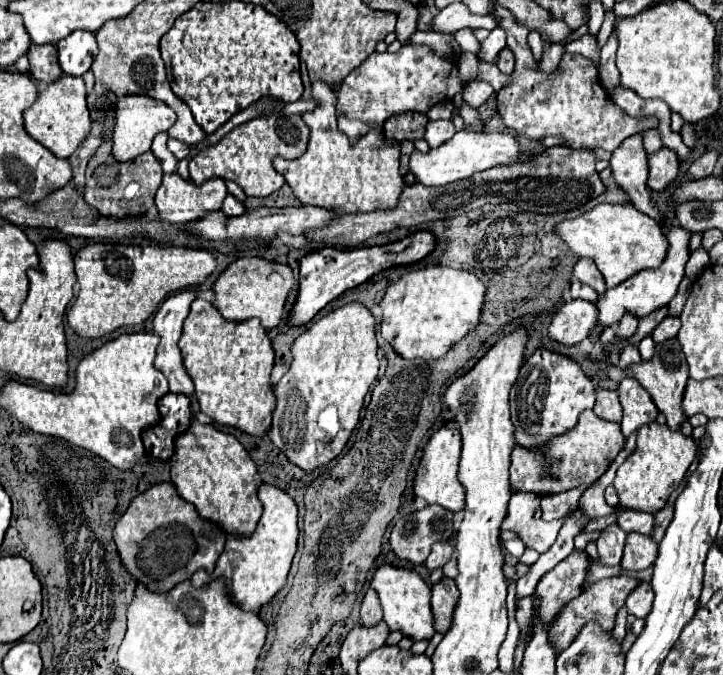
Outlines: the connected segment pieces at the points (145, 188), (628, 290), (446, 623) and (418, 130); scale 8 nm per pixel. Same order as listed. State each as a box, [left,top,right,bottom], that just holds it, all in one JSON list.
[[85,141,163,217],[589,227,691,341],[431,577,459,633],[385,113,427,141]]

